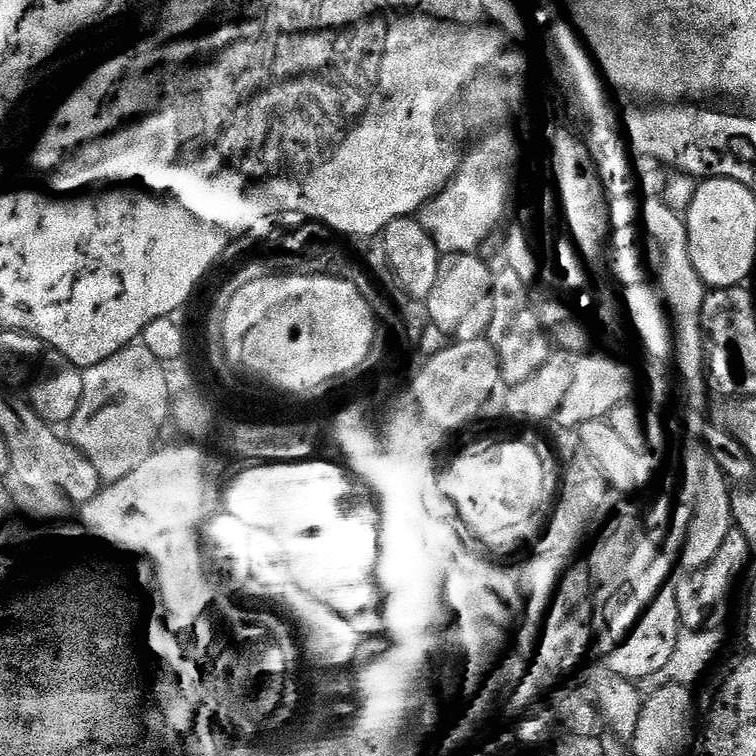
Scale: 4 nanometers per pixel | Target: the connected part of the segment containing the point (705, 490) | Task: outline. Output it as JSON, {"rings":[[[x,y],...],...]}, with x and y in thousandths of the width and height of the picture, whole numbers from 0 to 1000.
{"rings":[[[935,597],[915,598],[899,619],[894,668],[886,672],[886,704],[899,713],[899,741],[910,751],[931,754],[951,738],[958,718],[971,701],[966,640]]]}

